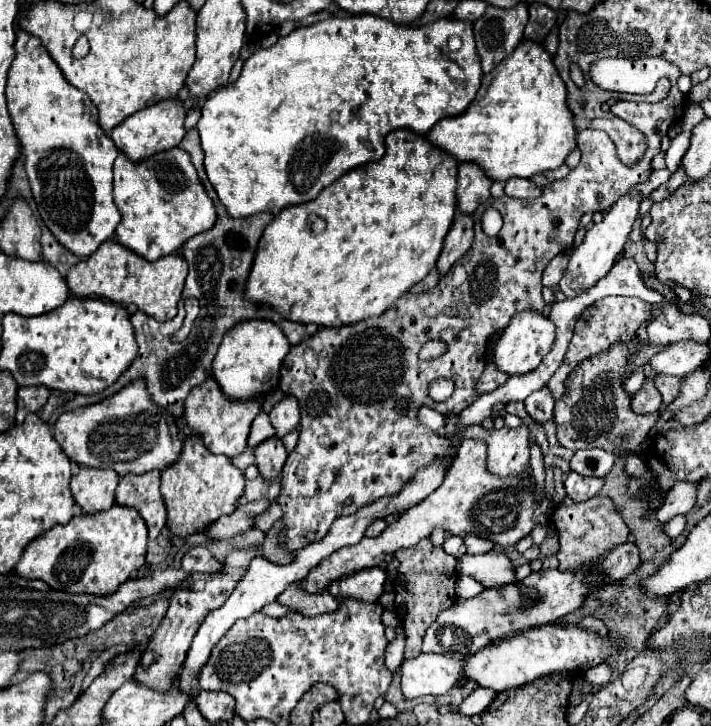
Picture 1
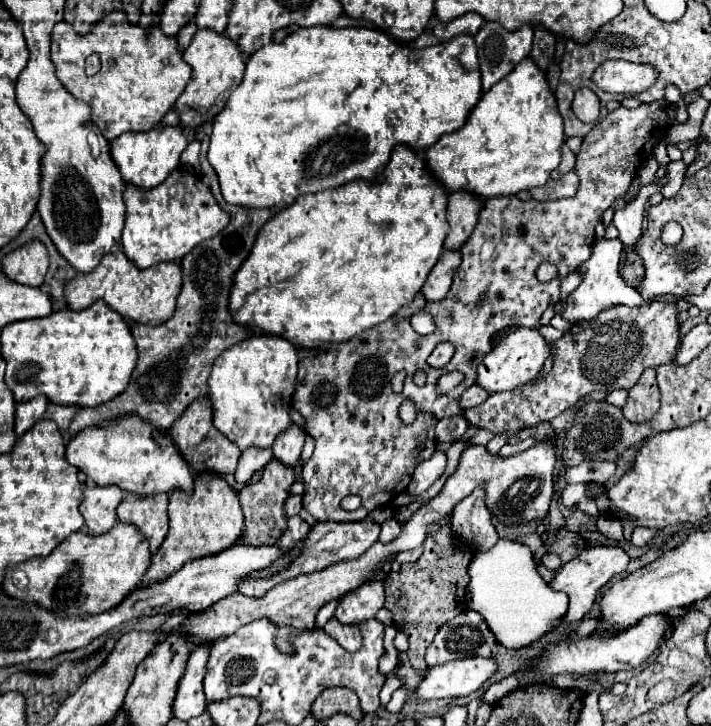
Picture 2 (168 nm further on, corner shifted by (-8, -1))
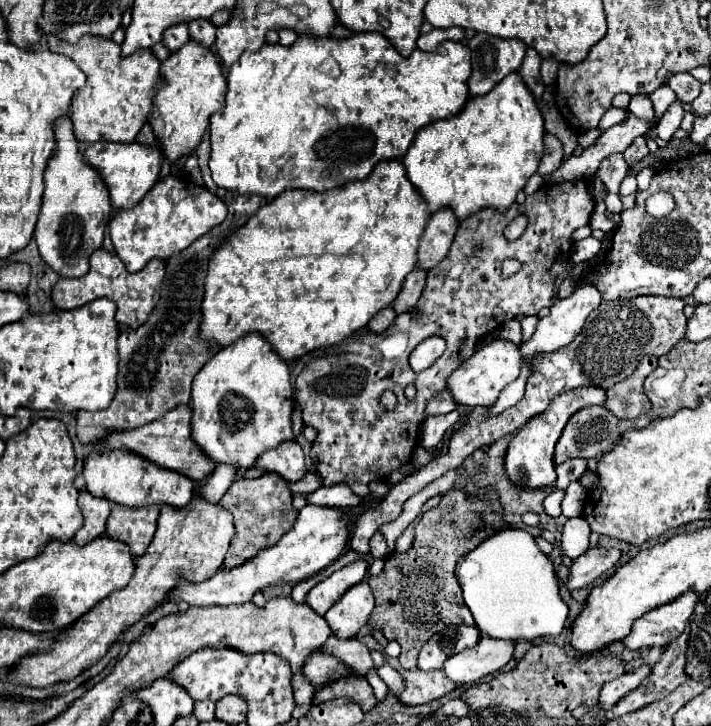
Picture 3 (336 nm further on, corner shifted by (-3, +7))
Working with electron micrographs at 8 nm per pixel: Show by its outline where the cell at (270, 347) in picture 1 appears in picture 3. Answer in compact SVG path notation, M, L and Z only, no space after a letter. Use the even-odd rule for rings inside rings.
M259 333L245 335L235 343L219 349L195 375L191 403L193 409L193 439L195 443L217 463L231 463L239 469L253 467L255 459L269 447L281 441L293 439L291 433L291 411L293 411L293 387L289 365L271 351L271 343Z

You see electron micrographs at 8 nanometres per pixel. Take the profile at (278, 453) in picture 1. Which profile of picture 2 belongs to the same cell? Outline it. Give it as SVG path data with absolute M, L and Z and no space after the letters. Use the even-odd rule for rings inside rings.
M270 461L270 465L264 469L264 475L258 483L250 483L238 493L240 507L246 517L246 531L242 535L242 545L248 547L260 547L260 545L276 545L282 533L286 531L286 513L284 513L284 501L290 495L290 487L296 481L296 473L288 471L288 467L280 467L276 461Z

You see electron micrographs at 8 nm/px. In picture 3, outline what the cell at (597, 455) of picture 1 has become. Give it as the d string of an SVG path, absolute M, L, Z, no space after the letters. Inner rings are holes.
M569 459L561 465L557 465L557 489L567 489L571 481L577 481L587 469L587 459Z

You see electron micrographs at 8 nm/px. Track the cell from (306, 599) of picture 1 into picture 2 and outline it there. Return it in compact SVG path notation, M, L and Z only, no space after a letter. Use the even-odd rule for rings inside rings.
M336 619L328 621L323 628L325 632L340 643L348 653L356 653L362 647L362 635L358 627L344 627L342 623L336 623Z

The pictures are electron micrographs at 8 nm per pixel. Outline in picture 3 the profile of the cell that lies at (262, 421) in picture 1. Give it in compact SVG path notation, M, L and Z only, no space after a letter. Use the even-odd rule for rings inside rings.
M215 467L211 479L199 489L199 493L207 499L207 501L221 501L223 493L231 487L231 483L237 479L237 473L239 473L239 467Z

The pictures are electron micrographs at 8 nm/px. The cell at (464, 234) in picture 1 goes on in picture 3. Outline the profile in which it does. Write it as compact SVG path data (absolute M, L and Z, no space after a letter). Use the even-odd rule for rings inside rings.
M413 269L411 275L407 275L407 279L403 283L403 289L393 303L397 313L403 313L403 311L411 309L419 301L421 293L423 293L423 287L425 287L425 281L427 281L427 271L415 271Z

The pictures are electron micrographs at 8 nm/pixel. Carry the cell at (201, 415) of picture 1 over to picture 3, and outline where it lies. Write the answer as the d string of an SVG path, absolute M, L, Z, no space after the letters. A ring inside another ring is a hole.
M187 405L175 407L175 411L169 411L167 415L163 415L163 419L155 419L155 423L149 423L145 427L109 433L101 439L101 443L111 449L127 447L165 469L187 475L193 481L203 481L207 475L213 473L215 467L215 463L211 463L211 459L207 459L207 455L203 455L203 451L199 451L199 447L195 447L195 441L191 439L191 407Z

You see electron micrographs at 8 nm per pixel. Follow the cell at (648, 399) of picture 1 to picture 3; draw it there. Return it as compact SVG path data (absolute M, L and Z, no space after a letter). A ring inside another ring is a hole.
M643 357L631 377L607 389L605 407L617 419L637 419L639 415L651 411L651 401L647 401L647 395L643 391L643 381L655 367L657 367L657 357Z

